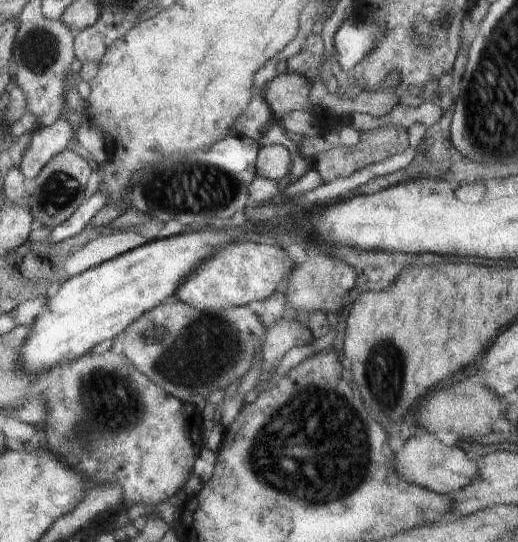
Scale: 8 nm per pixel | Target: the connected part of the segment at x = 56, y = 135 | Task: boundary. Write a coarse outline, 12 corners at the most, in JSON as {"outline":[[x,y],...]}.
{"outline":[[66,114],[34,131],[19,165],[38,175],[74,136]]}

